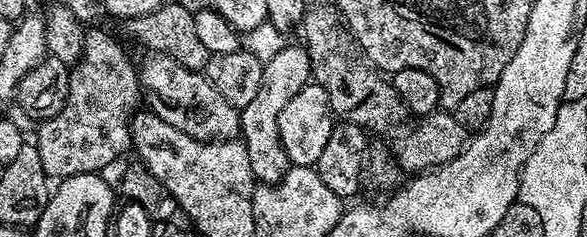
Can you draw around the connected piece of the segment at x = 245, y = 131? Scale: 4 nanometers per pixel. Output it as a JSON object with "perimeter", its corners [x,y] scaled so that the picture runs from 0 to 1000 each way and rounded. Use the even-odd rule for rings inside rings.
{"perimeter":[[[484,190],[470,241],[448,262],[443,380],[428,435],[409,456],[409,599],[422,629],[422,696],[429,696],[429,730],[441,776],[474,772],[497,696],[491,646],[484,646],[484,595],[477,595],[477,477],[491,426],[530,346],[528,241],[520,194]]]}

